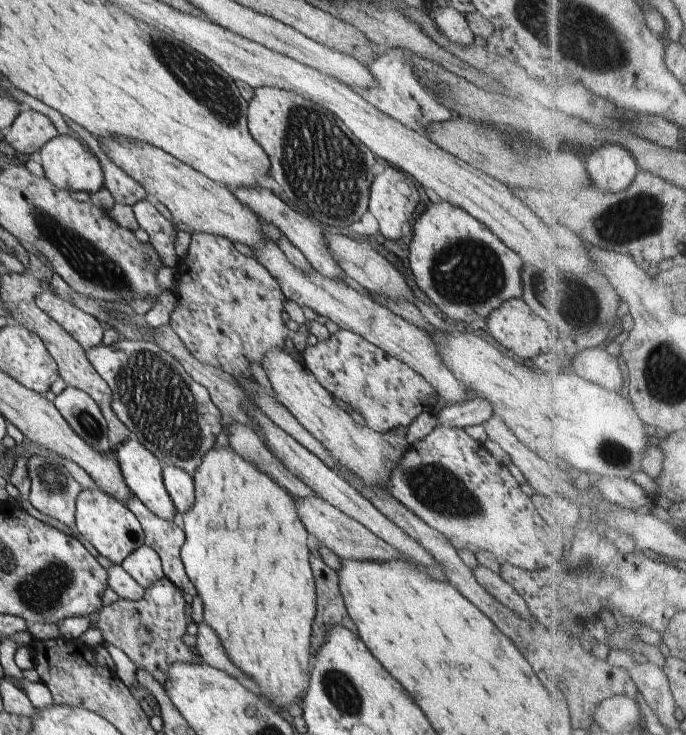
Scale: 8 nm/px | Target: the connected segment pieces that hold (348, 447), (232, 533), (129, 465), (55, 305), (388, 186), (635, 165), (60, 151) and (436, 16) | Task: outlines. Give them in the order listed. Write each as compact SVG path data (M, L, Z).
M284 346L266 351L261 364L277 399L304 429L323 444L331 457L334 457L343 468L350 469L351 473L367 485L378 485L385 490L389 472L394 465L397 466L401 454L410 447L407 440L399 435L387 431L381 433L355 422L350 414L336 405L334 397L318 382L314 373L311 373L300 359L295 359Z
M232 447L224 449L210 449L203 458L199 467L193 472L193 483L195 484L195 503L183 514L185 541L181 548L181 559L185 566L185 573L194 585L197 595L204 602L204 622L214 628L220 642L226 646L226 654L246 677L252 678L260 687L261 694L268 704L274 702L274 706L288 709L292 704L301 703L306 696L312 667L312 636L313 622L317 613L317 594L315 591L315 578L309 561L311 537L306 527L298 516L292 496L284 490L277 482L258 470L253 464L246 462L234 452Z
M134 436L121 442L120 446L114 451L114 457L118 461L122 476L131 490L132 496L138 497L142 504L148 510L151 510L154 515L168 522L172 521L174 516L176 516L177 510L164 486L163 464L158 458L149 450L146 450Z
M45 290L35 296L35 301L40 310L49 314L85 350L97 347L103 341L105 330L100 321L74 306L74 303Z
M389 166L375 176L369 196L368 210L379 224L379 237L398 240L402 226L412 220L420 202L414 179L400 169Z
M608 145L588 155L593 184L614 193L628 190L643 171L638 159L625 146Z
M58 135L38 151L45 177L56 188L70 192L96 192L103 188L105 176L98 158L94 157L76 138Z
M436 4L431 17L438 30L454 44L473 45L474 34L470 30L465 16L454 7L449 5L441 8Z

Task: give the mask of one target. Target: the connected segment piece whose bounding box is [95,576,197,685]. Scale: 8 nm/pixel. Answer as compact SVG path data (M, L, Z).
M166 576L149 586L139 601L118 599L99 610L95 627L102 631L103 643L121 648L138 669L148 669L154 678L164 684L166 671L173 662L197 660L195 650L182 642L187 633L186 602L182 591Z

